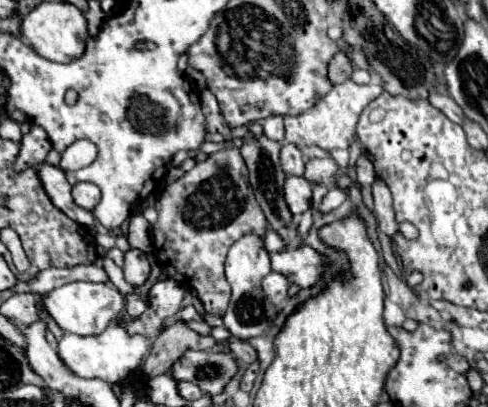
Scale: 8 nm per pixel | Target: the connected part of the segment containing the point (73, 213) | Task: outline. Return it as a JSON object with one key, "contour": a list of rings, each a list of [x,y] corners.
{"contour":[[[43,163],[43,165],[37,167],[37,175],[41,179],[45,193],[51,197],[53,205],[59,207],[67,217],[81,223],[83,227],[91,227],[95,223],[95,217],[93,217],[91,211],[85,211],[85,209],[81,209],[73,203],[71,185],[69,185],[63,169],[49,165],[49,163]]]}

